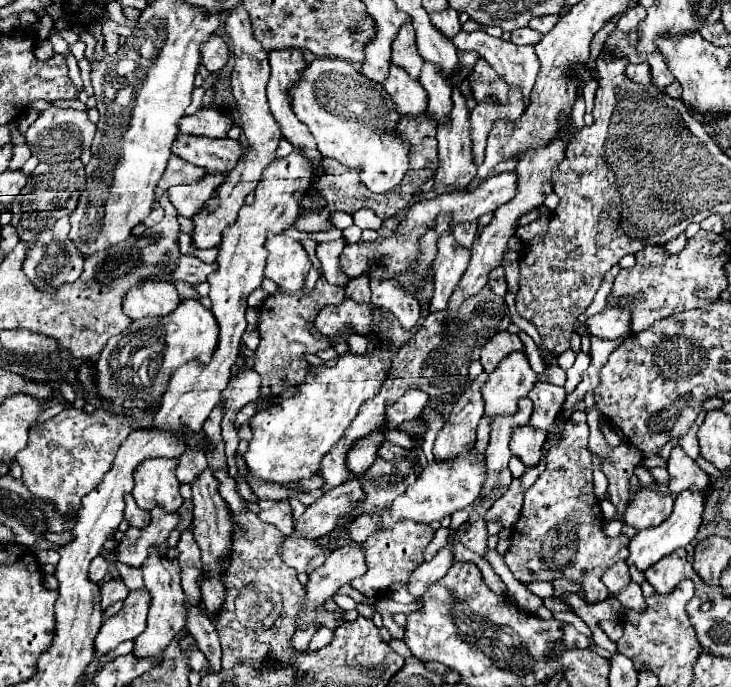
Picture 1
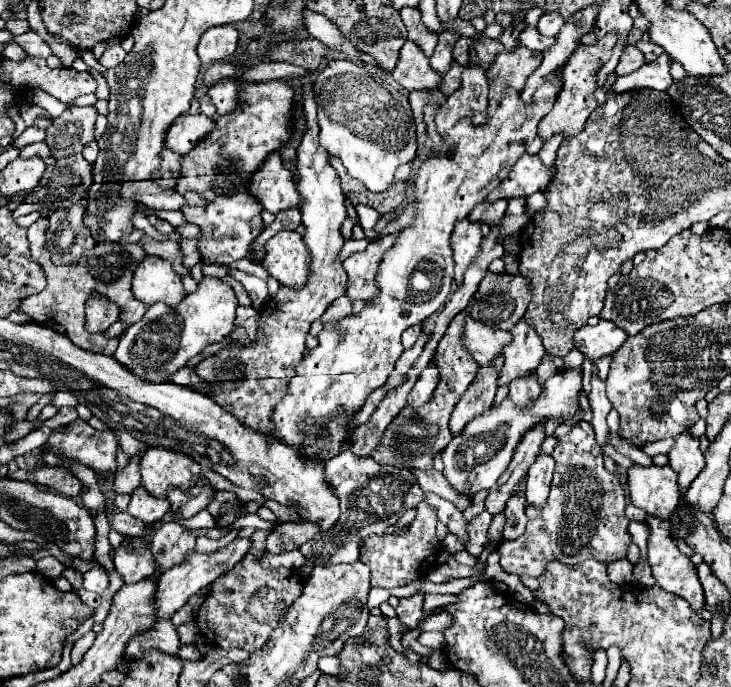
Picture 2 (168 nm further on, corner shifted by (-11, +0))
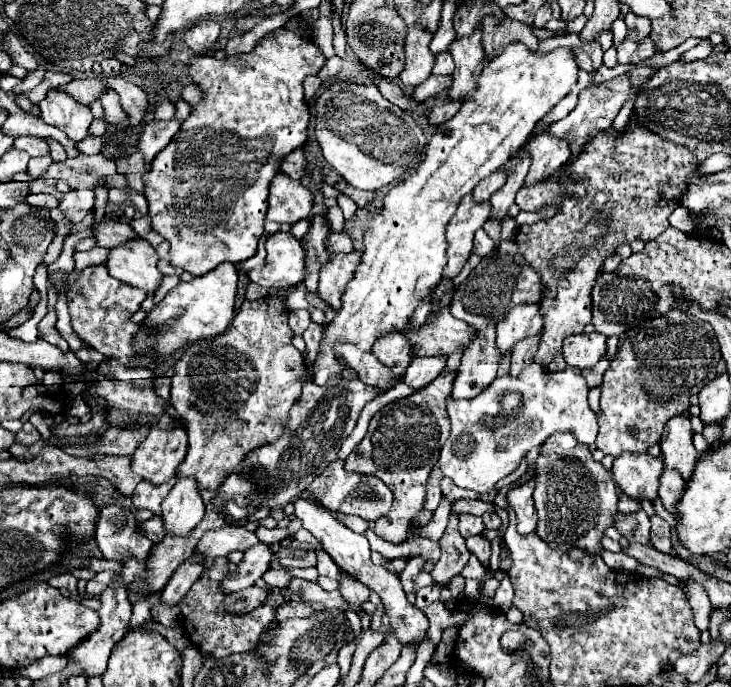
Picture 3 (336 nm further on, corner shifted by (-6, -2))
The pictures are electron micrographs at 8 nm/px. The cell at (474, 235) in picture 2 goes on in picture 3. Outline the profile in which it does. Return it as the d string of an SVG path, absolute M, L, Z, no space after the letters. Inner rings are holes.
M467 194L461 200L455 216L447 224L447 244L449 244L447 260L449 262L443 270L443 278L447 280L455 278L461 272L461 268L467 264L467 258L473 250L473 234L489 220L489 212L491 212L491 204L489 202L475 204L471 194Z

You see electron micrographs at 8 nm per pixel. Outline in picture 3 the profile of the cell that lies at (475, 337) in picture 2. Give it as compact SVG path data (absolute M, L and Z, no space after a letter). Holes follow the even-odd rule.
M443 308L439 318L429 316L425 326L415 332L411 326L403 330L415 350L415 356L449 356L463 352L471 340L475 340L475 328L463 320L457 320L449 308Z

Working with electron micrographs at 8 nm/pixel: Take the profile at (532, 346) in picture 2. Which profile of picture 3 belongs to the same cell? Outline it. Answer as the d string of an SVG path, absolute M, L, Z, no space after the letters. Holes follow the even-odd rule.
M525 304L513 308L499 324L497 324L497 348L499 352L511 354L515 344L527 336L535 336L543 328L543 318L539 314L537 304Z

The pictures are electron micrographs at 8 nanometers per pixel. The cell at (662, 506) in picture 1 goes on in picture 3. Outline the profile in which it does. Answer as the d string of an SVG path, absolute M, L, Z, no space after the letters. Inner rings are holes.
M623 452L621 456L615 458L613 462L613 478L615 482L621 486L621 490L629 496L629 498L637 498L637 500L649 500L649 502L655 502L659 496L657 496L657 490L659 490L659 476L663 474L663 460L661 458L651 458L649 454L629 454L629 452Z

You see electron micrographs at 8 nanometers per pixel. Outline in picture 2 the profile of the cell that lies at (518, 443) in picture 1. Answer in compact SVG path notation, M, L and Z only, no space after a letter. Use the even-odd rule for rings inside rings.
M538 454L536 462L530 466L526 474L526 502L534 508L540 508L546 504L548 492L550 492L550 482L552 482L552 472L554 472L554 460L552 456Z

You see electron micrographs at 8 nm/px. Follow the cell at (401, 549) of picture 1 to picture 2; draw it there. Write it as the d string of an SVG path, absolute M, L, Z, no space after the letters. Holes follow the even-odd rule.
M420 502L418 504L418 516L410 524L410 528L404 536L386 534L388 538L384 538L384 536L378 536L378 534L370 534L366 538L364 550L360 554L360 562L364 562L370 568L372 586L396 588L396 586L410 584L416 578L422 578L426 574L426 568L430 570L430 566L436 562L436 558L442 550L442 546L436 538L436 524L438 524L436 508L428 502Z

